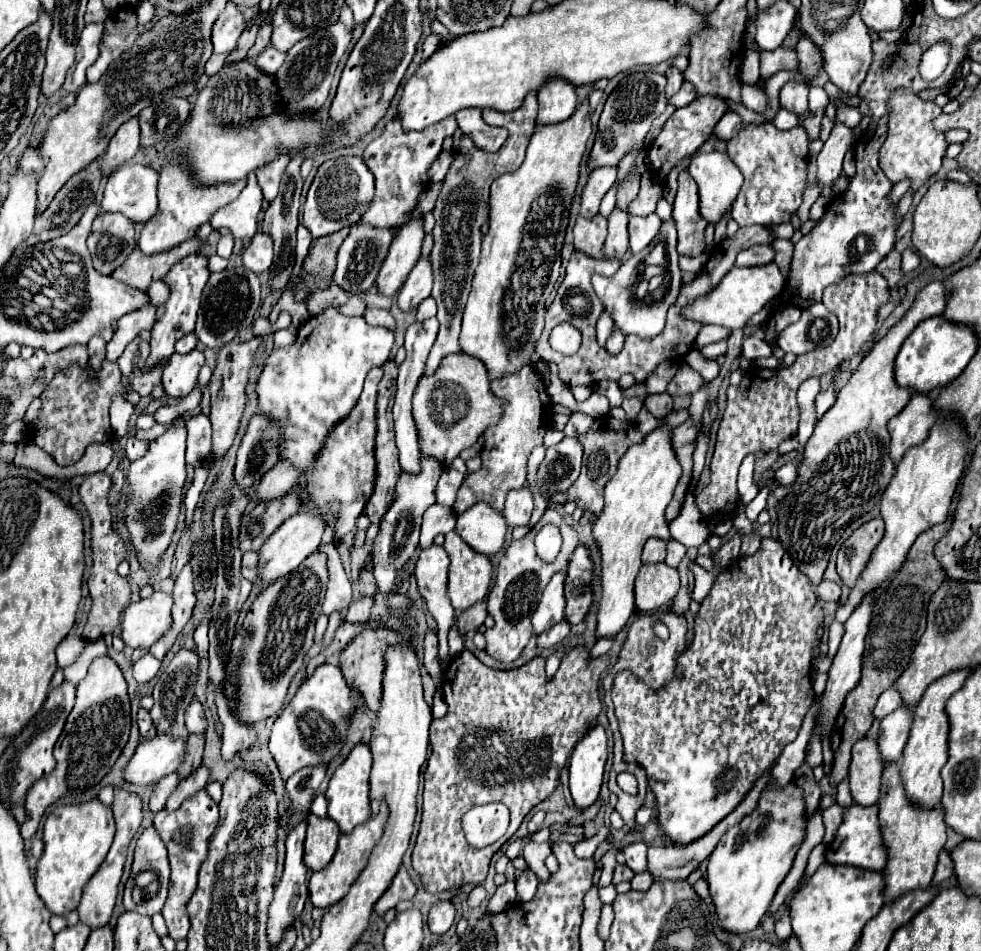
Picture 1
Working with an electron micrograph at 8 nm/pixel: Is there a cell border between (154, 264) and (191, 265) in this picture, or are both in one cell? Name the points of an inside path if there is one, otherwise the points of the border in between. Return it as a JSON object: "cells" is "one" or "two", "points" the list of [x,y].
{"cells":"two","points":[[162,280],[172,269],[172,266],[175,266],[176,262],[200,251]]}

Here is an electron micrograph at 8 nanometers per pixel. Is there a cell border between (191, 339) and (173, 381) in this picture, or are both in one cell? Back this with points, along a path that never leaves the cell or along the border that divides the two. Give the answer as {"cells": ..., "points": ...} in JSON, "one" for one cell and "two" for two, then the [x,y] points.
{"cells":"two","points":[[174,353],[188,354],[188,352],[191,352],[192,350],[199,347]]}

